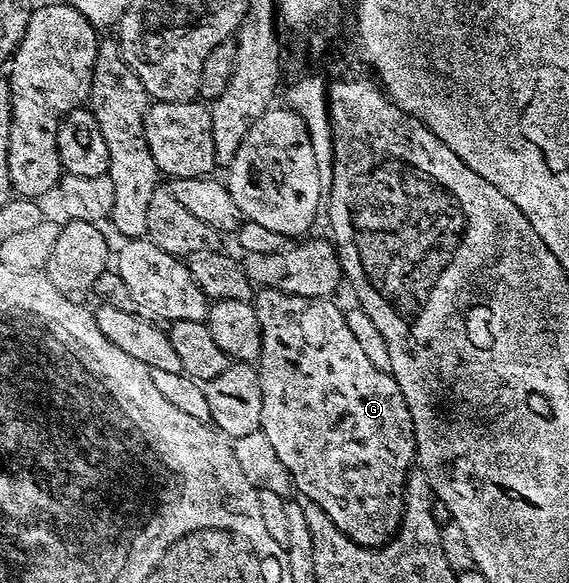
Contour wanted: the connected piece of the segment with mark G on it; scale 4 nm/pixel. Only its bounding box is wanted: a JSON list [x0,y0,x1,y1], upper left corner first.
[255,289,417,547]

